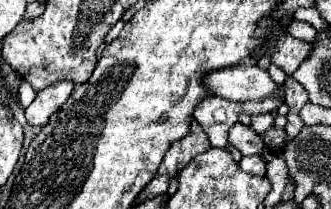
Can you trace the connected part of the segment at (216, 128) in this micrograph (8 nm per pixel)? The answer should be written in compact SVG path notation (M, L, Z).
M284 86L276 96L268 96L256 102L230 102L218 96L208 96L208 100L200 100L200 106L194 110L196 122L202 126L204 134L210 140L210 146L224 148L228 144L228 130L238 122L238 114L264 114L274 112L284 102Z

